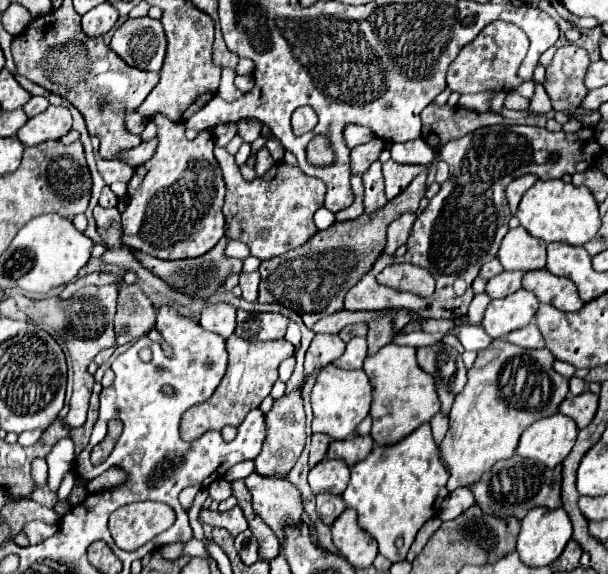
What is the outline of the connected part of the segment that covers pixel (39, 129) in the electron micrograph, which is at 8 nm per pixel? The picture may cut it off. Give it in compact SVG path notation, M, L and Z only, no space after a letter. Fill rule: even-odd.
M50 105L44 113L26 121L18 131L18 139L24 147L34 147L50 139L60 139L72 127L72 115L66 107Z

